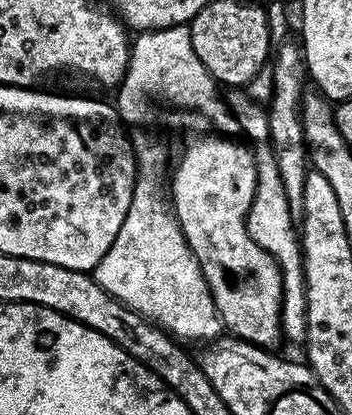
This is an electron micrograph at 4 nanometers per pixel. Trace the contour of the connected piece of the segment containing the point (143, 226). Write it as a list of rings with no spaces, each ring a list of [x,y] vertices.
[[[147,190],[134,192],[132,203],[128,207],[128,215],[124,215],[124,224],[120,226],[120,231],[116,231],[116,239],[112,247],[108,247],[104,259],[100,259],[100,263],[92,270],[92,275],[96,283],[100,283],[104,291],[108,291],[108,295],[112,295],[132,311],[154,322],[159,329],[166,330],[183,342],[210,343],[219,336],[220,318],[212,302],[206,298],[208,283],[202,285],[204,280],[202,268],[184,239],[169,200],[153,196]]]

